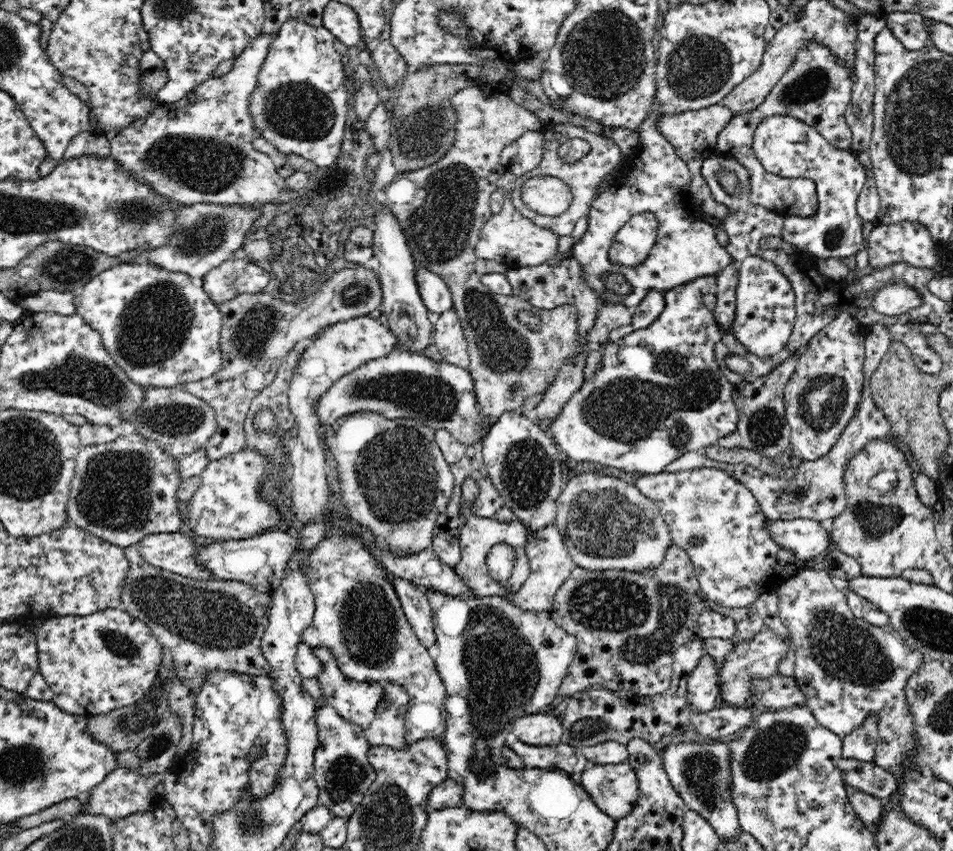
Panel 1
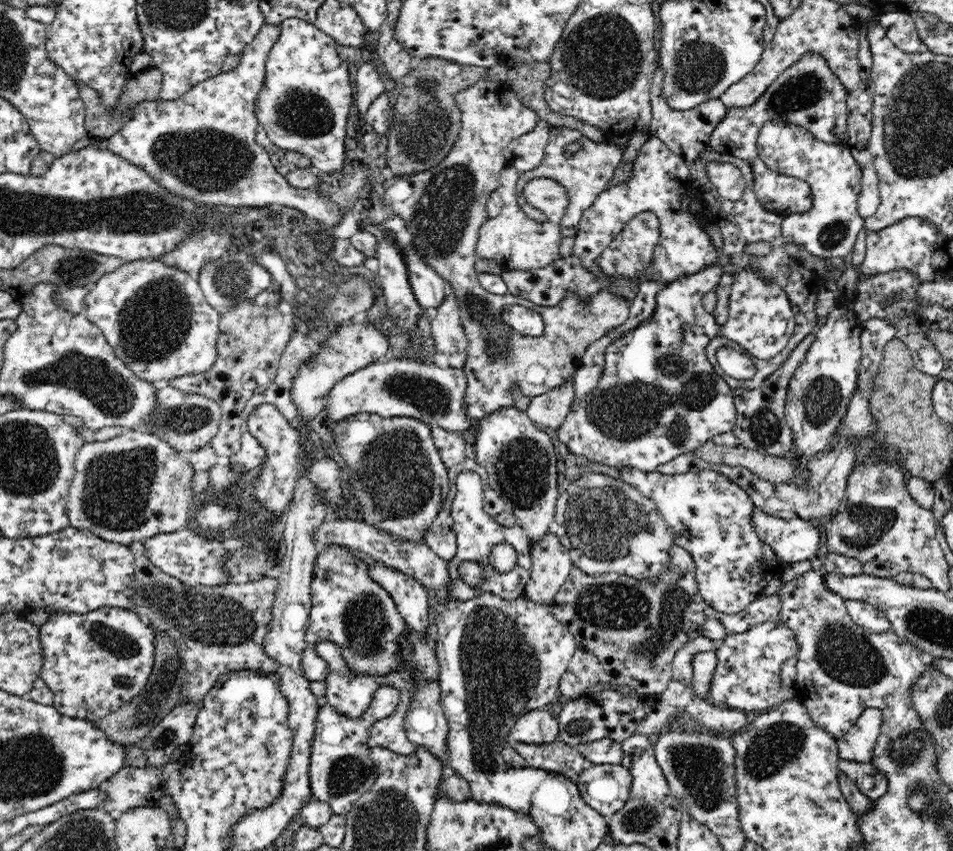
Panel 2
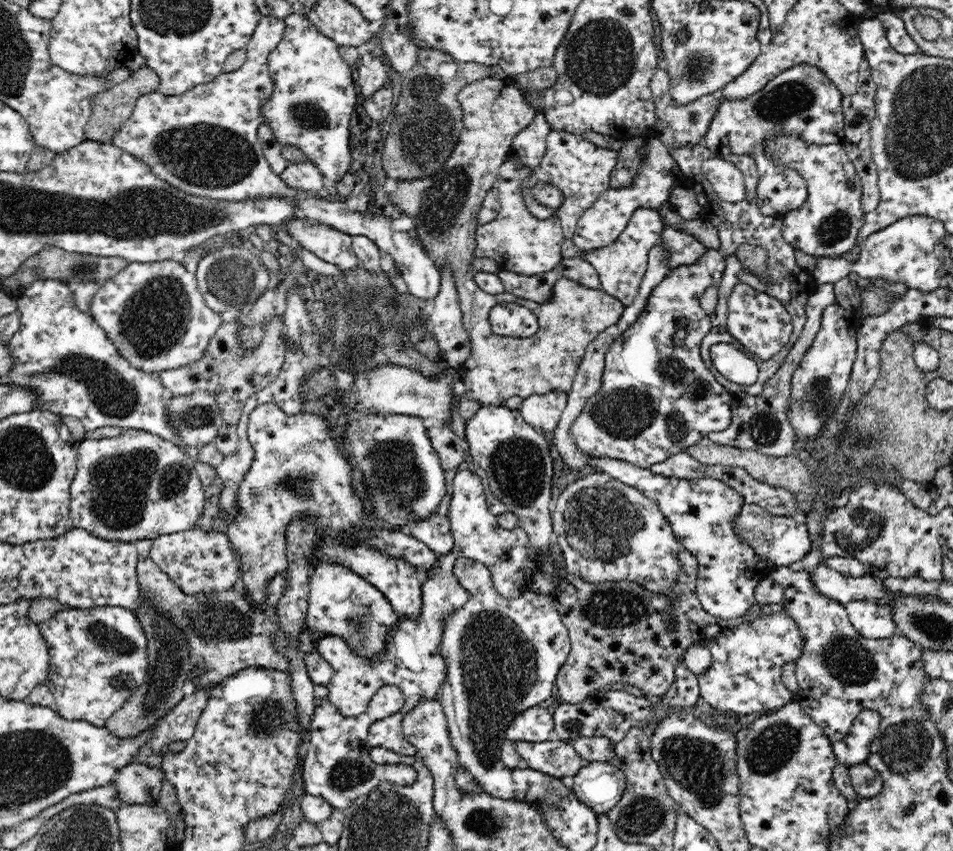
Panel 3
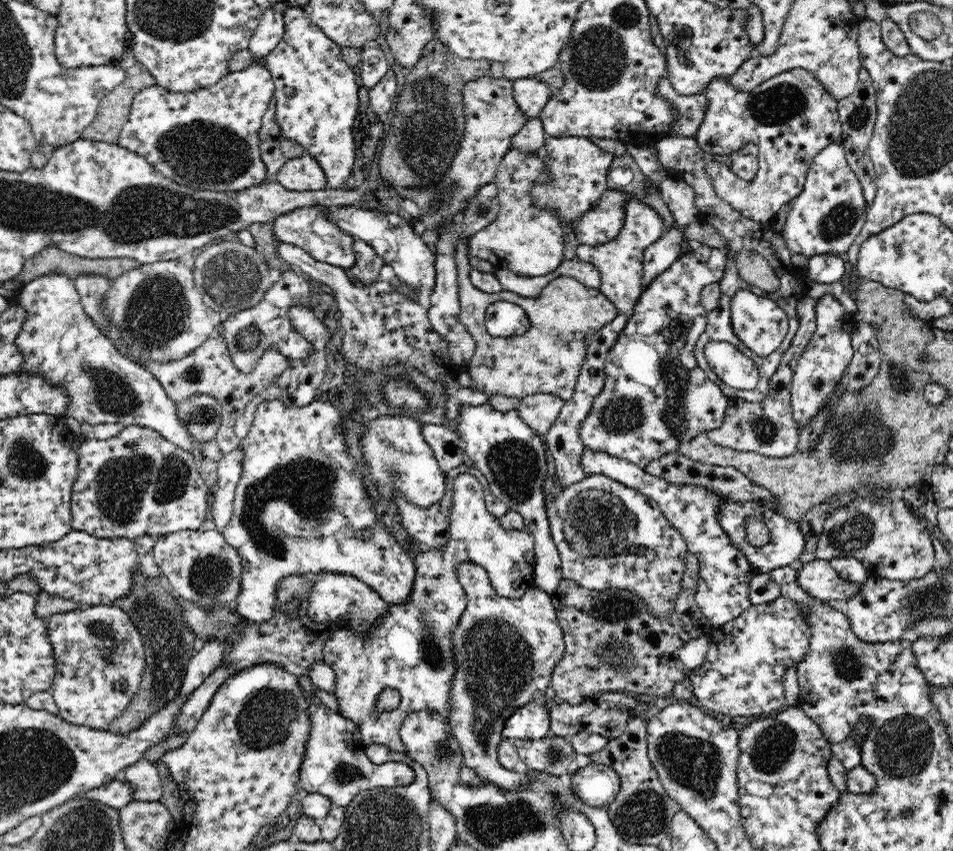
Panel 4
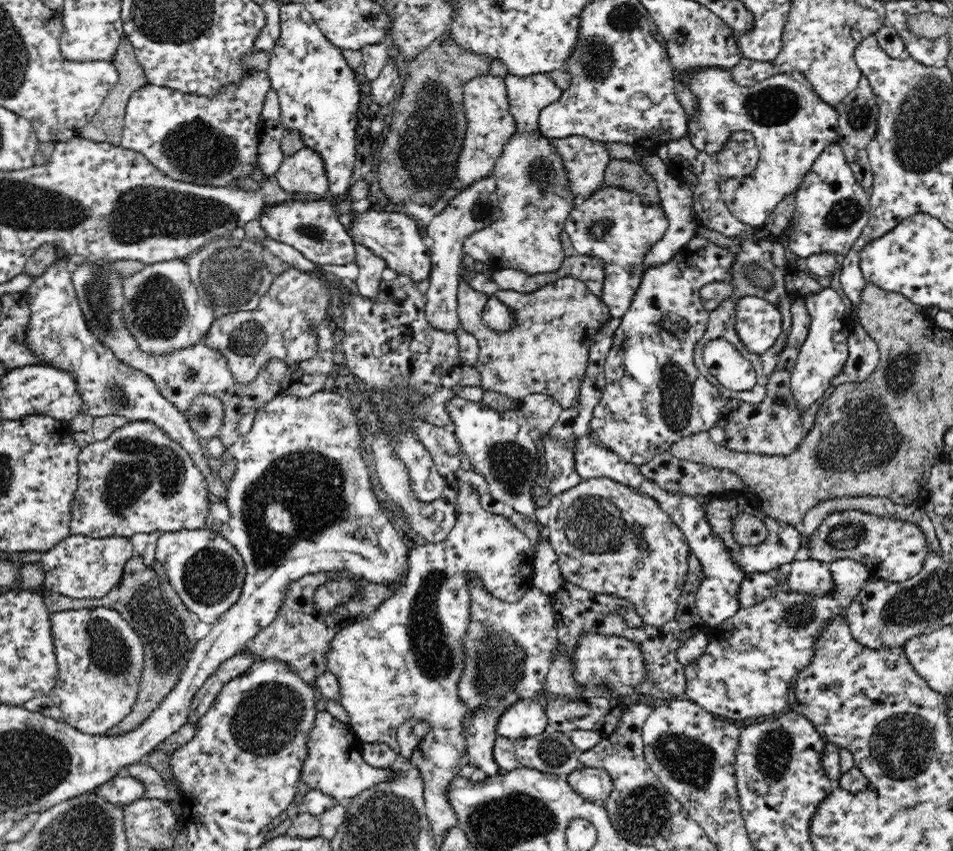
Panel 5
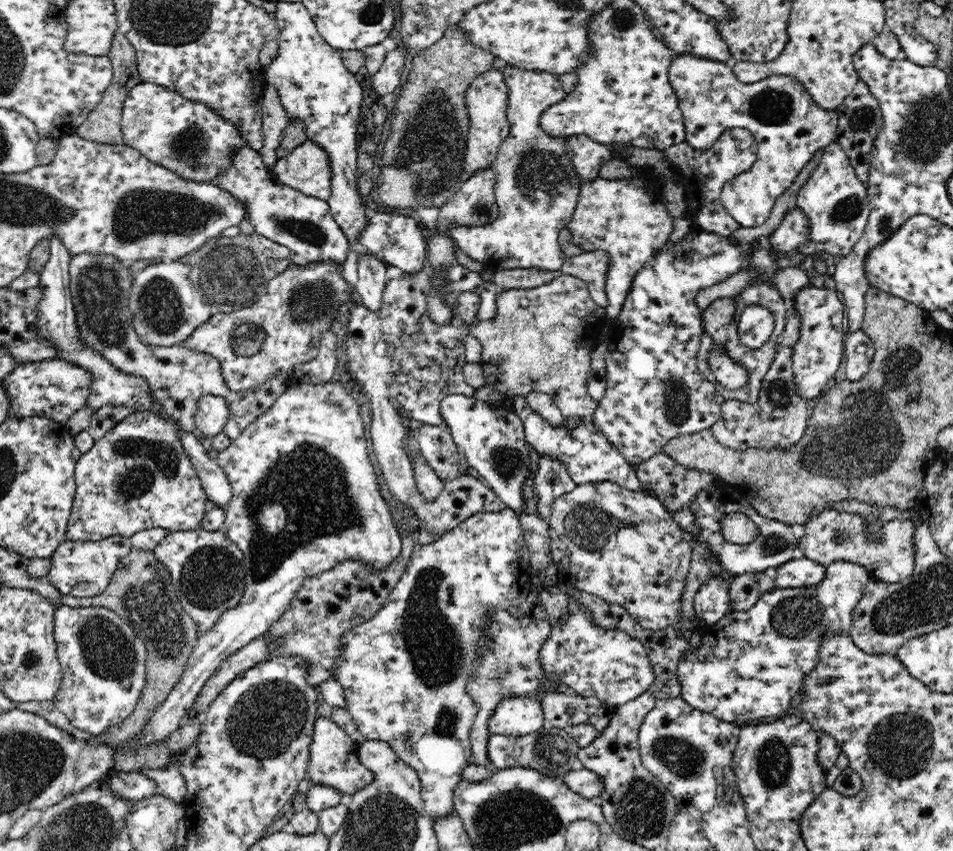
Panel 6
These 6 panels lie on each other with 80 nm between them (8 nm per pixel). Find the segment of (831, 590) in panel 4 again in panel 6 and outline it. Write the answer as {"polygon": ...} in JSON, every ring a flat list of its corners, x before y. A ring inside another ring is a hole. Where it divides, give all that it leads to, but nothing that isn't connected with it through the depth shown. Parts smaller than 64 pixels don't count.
{"polygon":[[809,558,792,559,774,568,774,585,781,588,813,587,822,584,826,576,826,566]]}

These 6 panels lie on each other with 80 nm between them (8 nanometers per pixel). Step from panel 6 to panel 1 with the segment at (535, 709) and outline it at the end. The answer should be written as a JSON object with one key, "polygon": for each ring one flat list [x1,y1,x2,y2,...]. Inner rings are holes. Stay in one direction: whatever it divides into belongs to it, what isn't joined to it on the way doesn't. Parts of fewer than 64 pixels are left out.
{"polygon":[[545,711,517,718,511,733,524,744,556,746,561,742,563,728,559,715]]}

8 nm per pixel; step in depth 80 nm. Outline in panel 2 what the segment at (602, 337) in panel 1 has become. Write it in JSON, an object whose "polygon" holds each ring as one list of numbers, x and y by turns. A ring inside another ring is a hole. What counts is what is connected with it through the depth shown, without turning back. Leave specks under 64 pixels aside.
{"polygon":[[482,80,465,90,460,90,454,96,456,105,461,112,460,132,452,150,439,165,429,168,428,171,416,172,410,176,394,177,386,185,384,194,386,201,391,204,393,212,407,223,407,230,412,235,414,249,448,282,449,287,456,295,461,323,469,341,466,364,462,369,468,379,465,404,476,404,486,414,496,412,501,408,513,407,513,398,516,394,528,397,540,396,560,384,568,383,577,370,578,360,588,346,598,342,602,336,606,336,610,330,622,326,622,323,626,323,626,320,630,318,629,303,624,298,613,295,602,288,586,302,578,293,568,291,560,304,549,307,534,305,532,302,510,293,492,294,484,290,476,280,474,262,477,260,475,250,479,239,479,228,488,219,487,200,489,194,498,188,501,170,505,167,504,147,519,136,534,130,539,119,534,109,521,104,517,94,506,83,499,85,497,89,494,86,498,86,498,83,483,82],[506,305,522,305,540,315,545,324,543,334,538,337,524,337,520,333,512,331,500,317,502,314,500,310]]}

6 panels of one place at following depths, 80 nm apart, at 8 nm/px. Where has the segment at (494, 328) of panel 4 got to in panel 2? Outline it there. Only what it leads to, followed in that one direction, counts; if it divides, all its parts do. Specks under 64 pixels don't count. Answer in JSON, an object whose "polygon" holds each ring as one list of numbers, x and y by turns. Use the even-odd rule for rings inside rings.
{"polygon":[[506,305,500,310,502,321,508,324,512,331,526,337,538,337,543,334,545,324,536,312,522,305]]}

